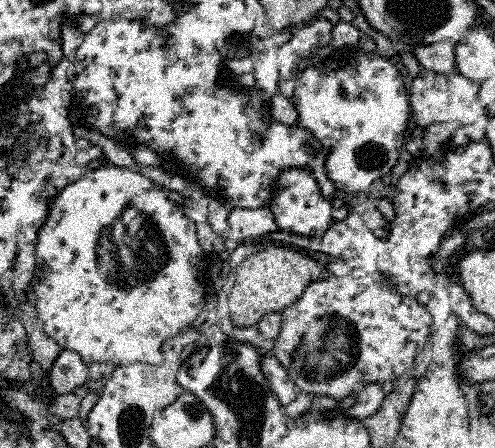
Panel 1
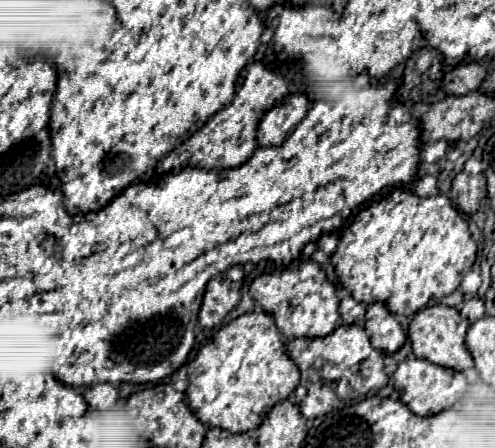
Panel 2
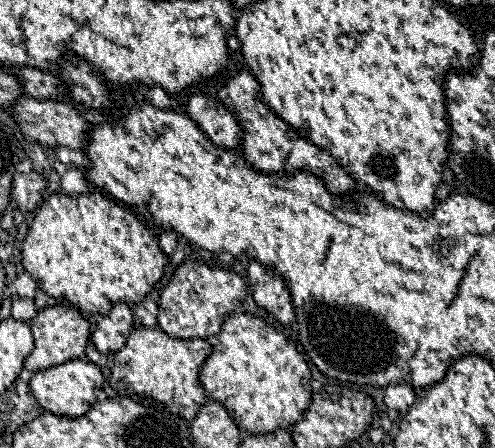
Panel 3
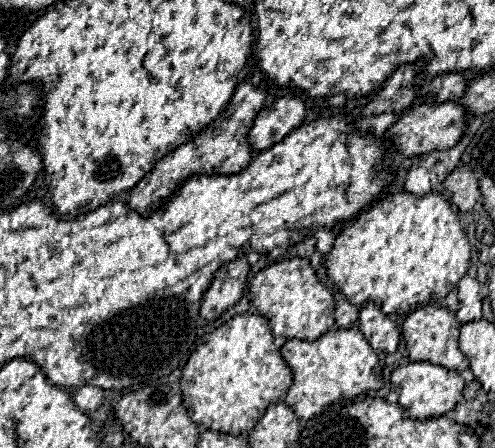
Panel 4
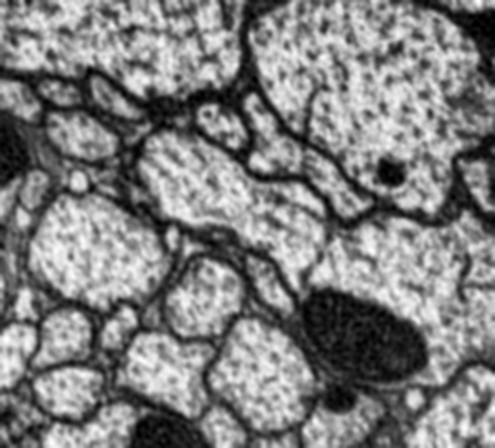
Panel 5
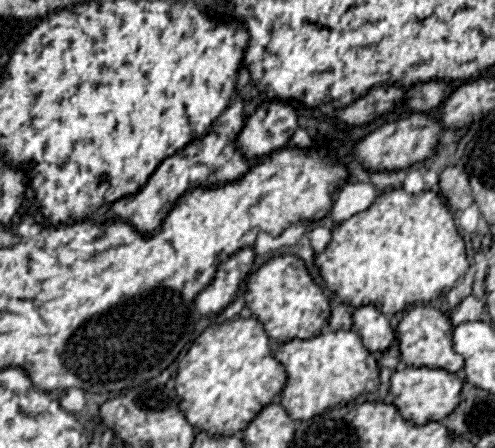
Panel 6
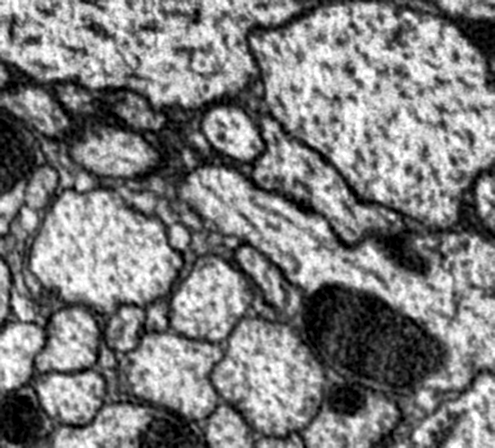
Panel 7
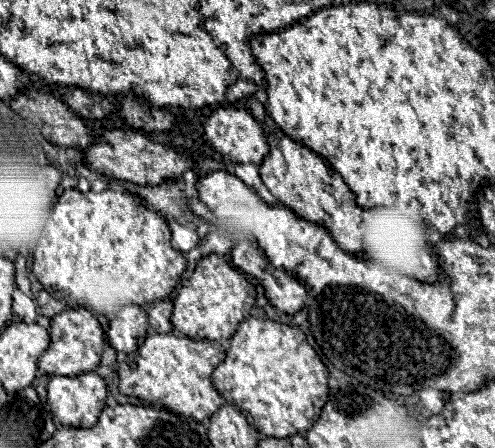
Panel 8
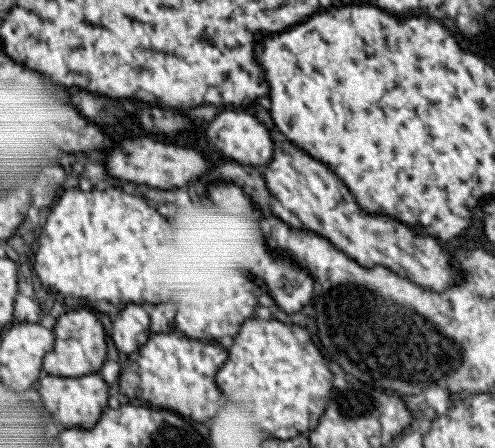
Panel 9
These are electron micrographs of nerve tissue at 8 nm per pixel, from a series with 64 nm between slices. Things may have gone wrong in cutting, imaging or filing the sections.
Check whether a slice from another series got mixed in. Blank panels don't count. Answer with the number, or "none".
1

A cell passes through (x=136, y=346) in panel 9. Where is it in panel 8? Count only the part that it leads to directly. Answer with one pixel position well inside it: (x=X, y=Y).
(x=128, y=329)

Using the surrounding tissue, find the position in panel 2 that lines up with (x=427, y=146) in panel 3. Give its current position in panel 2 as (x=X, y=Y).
(x=67, y=146)

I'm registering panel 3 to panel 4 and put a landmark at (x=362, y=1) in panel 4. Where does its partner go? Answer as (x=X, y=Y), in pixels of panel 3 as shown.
(x=132, y=1)

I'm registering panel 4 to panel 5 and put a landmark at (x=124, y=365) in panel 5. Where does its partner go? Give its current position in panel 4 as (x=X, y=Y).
(x=370, y=365)

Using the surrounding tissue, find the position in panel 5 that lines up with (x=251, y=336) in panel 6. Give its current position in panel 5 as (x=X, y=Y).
(x=243, y=336)

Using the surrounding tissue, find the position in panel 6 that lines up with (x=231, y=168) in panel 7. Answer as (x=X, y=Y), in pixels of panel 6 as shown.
(x=263, y=168)

